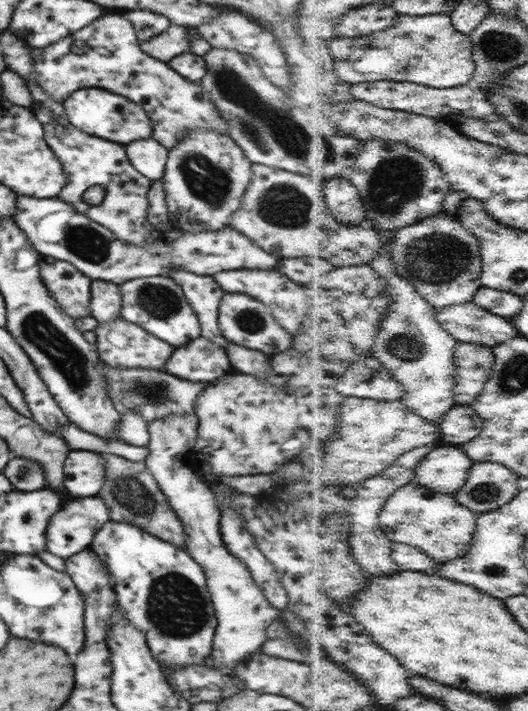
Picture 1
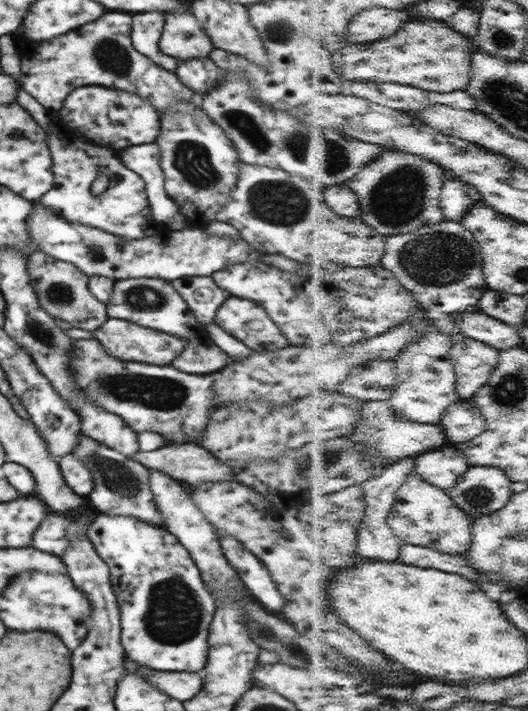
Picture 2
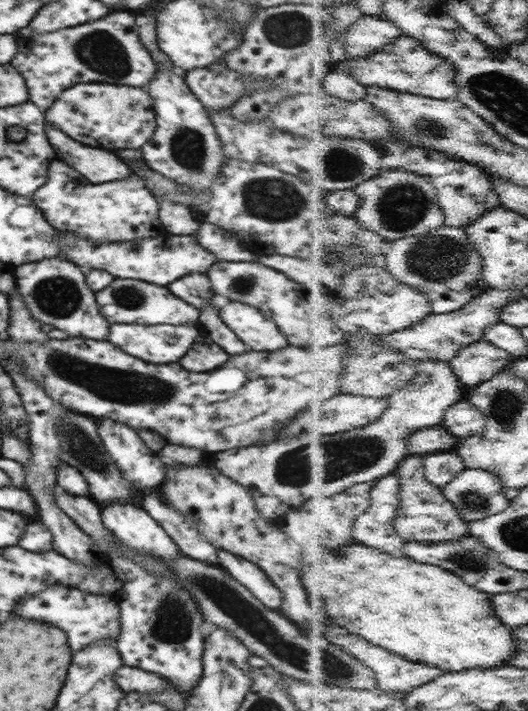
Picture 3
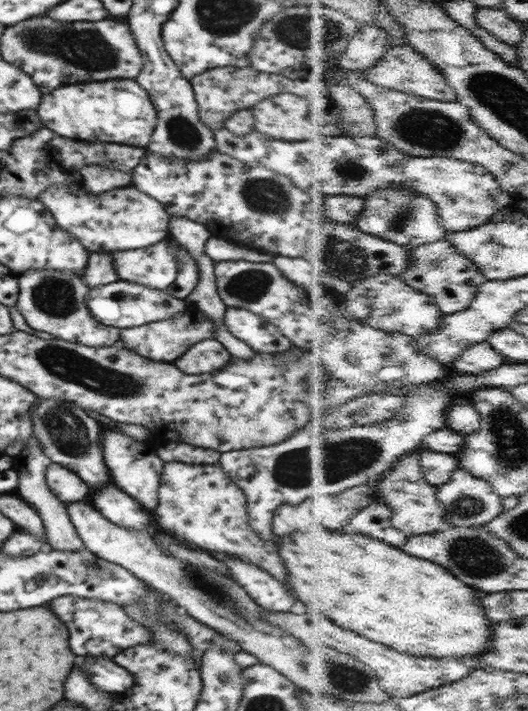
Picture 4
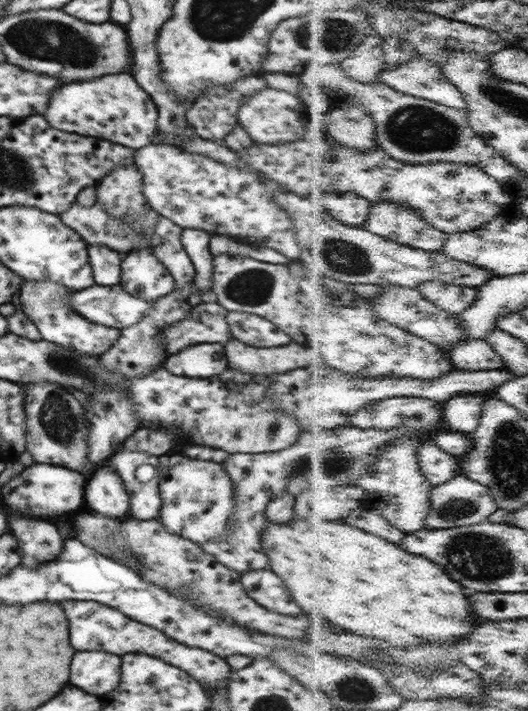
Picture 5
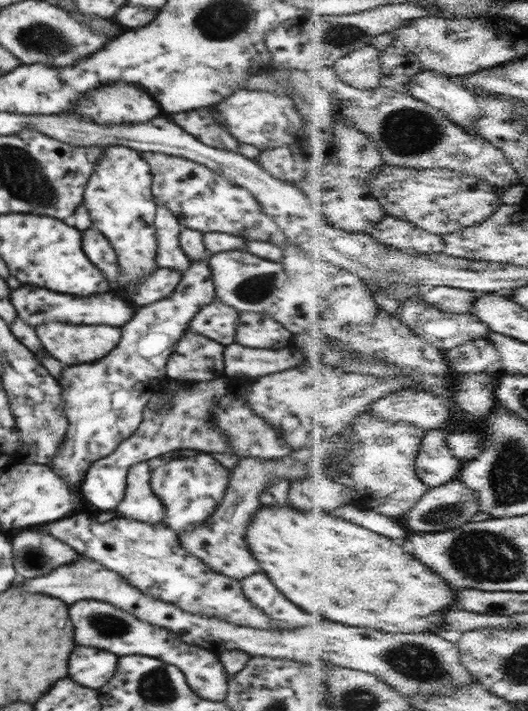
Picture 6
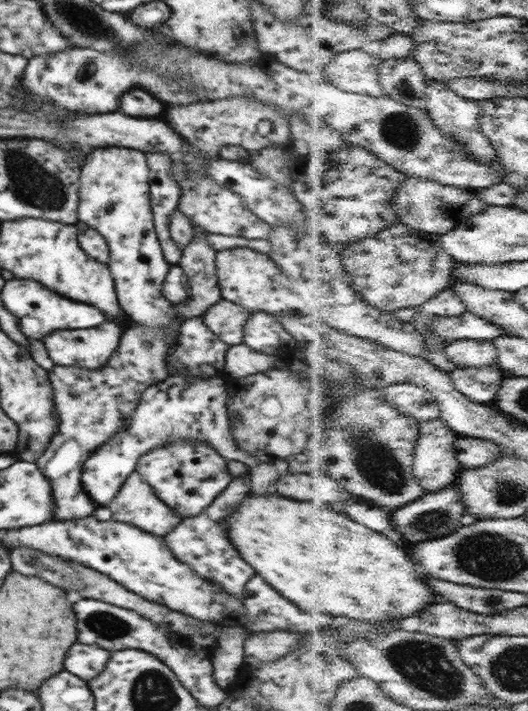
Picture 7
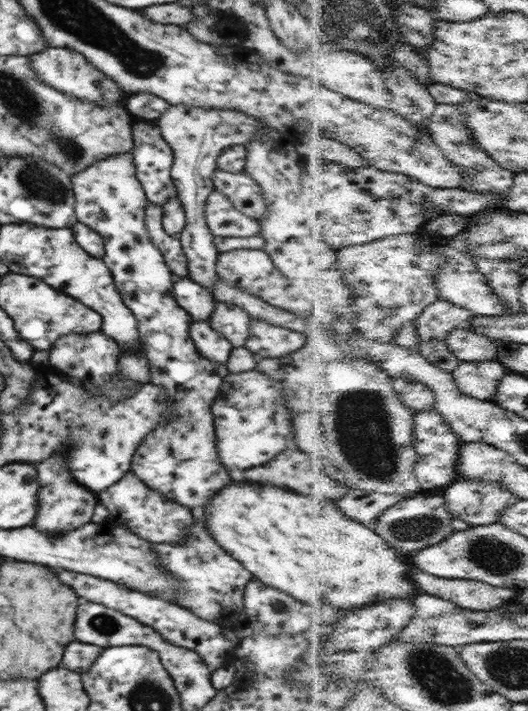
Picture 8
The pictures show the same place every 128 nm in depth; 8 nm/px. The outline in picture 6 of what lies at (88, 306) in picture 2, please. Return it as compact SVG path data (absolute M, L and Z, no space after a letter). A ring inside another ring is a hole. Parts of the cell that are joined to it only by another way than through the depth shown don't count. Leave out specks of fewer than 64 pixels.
M44 321L35 328L43 348L55 359L66 365L93 363L104 358L121 339L121 327L87 326L65 323L62 321Z

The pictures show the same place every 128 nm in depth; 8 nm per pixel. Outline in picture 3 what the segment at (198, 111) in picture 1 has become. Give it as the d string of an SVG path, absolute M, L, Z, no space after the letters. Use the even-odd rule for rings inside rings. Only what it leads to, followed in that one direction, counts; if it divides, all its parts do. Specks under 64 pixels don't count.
M114 12L96 22L88 22L56 30L50 34L34 34L32 28L22 28L16 34L16 54L10 64L22 74L28 88L28 100L42 110L74 84L104 83L147 88L156 76L156 63L140 42L133 12Z

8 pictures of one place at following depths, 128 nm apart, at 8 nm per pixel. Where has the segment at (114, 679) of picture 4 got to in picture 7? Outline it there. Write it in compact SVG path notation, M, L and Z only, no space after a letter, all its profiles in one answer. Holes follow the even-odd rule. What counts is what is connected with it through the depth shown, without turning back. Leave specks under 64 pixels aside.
M74 644L66 654L64 668L86 682L97 678L109 662L111 653L97 645Z

